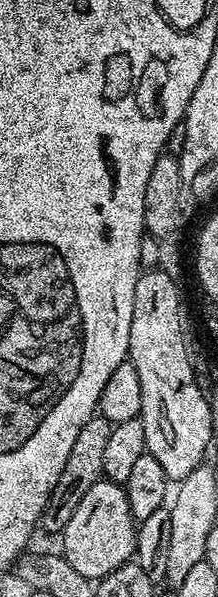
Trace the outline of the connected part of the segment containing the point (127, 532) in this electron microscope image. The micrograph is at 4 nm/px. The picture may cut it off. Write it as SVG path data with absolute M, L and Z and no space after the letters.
M102 477L87 489L83 501L79 501L79 509L75 509L71 521L67 521L64 531L60 532L60 550L63 558L77 572L83 573L83 577L99 581L134 558L137 532L138 524L131 513L124 486Z

